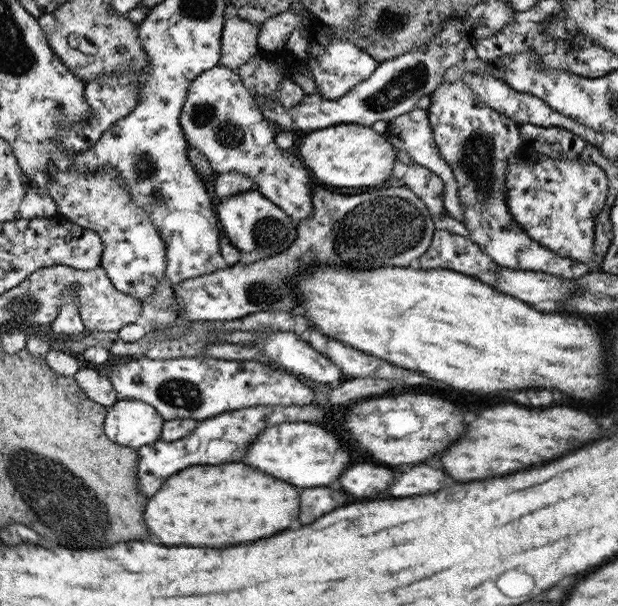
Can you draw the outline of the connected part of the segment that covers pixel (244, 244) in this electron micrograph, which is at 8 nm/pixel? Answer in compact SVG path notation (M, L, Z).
M255 189L242 191L217 204L222 232L229 241L243 253L257 252L257 257L271 257L290 248L298 236L294 228L295 220L283 208L269 200L261 191Z

